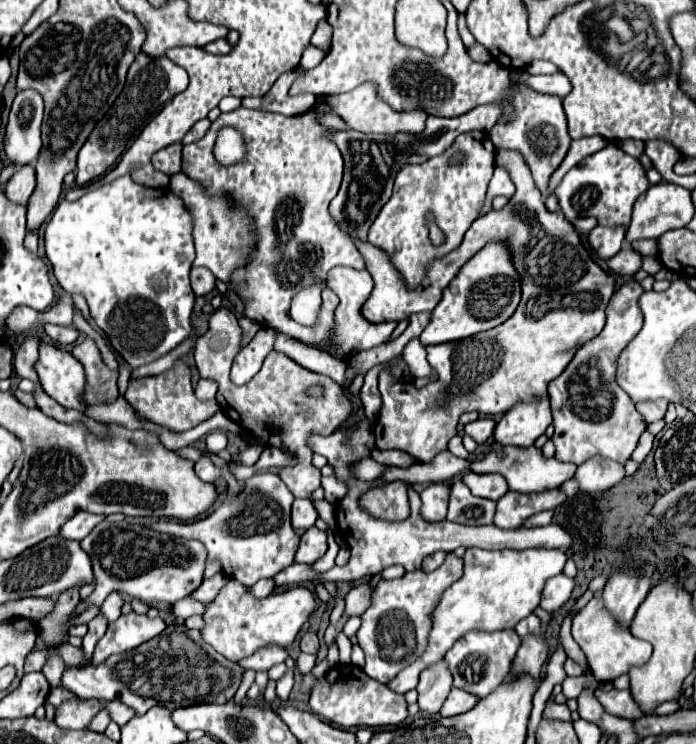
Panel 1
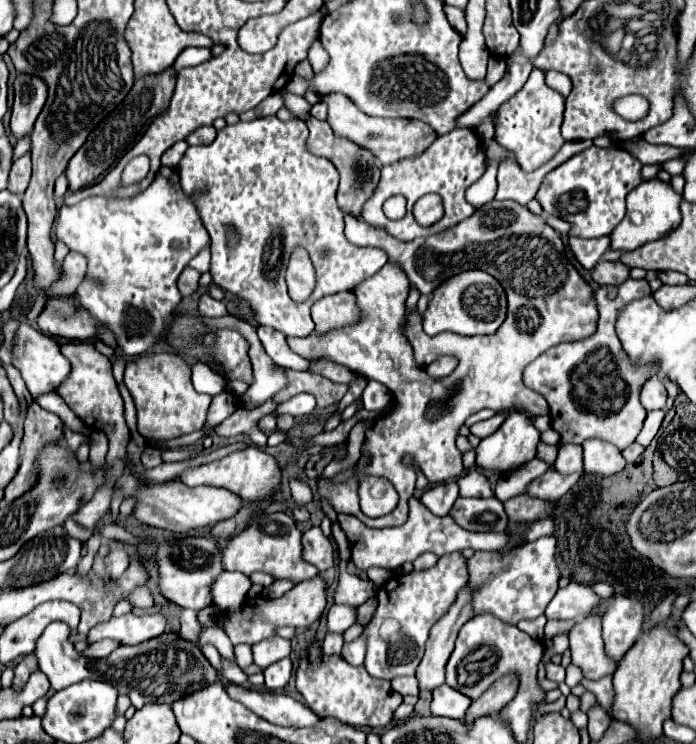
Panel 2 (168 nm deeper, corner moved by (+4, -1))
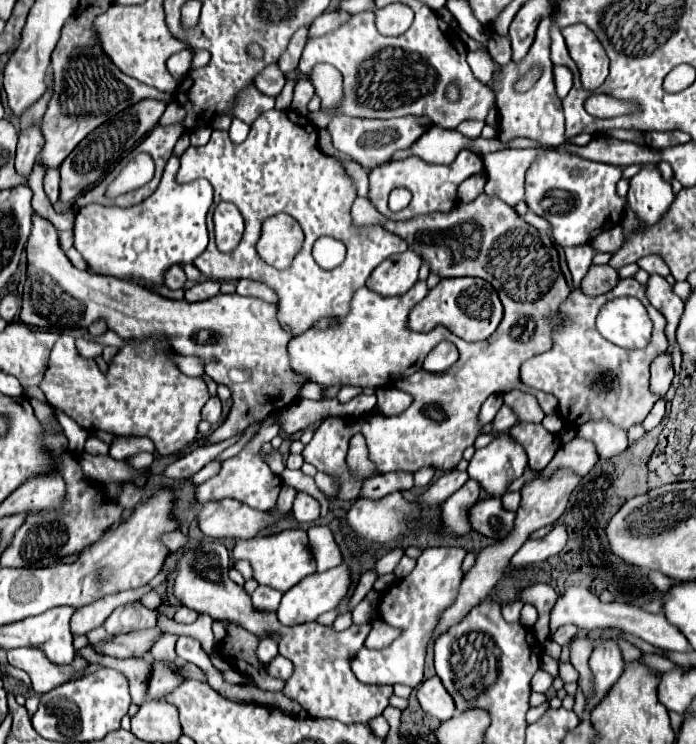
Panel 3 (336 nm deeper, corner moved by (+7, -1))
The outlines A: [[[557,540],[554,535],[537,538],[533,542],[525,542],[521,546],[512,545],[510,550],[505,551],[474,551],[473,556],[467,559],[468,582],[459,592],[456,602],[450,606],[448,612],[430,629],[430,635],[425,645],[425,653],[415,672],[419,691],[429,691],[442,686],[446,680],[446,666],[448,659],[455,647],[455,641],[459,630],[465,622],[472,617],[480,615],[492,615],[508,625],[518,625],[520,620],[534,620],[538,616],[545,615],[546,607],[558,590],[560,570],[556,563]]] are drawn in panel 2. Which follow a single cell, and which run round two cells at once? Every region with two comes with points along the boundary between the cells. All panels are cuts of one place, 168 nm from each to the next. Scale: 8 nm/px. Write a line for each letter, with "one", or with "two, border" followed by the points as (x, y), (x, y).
A: two, border (466, 585), (470, 588), (470, 605), (473, 616)

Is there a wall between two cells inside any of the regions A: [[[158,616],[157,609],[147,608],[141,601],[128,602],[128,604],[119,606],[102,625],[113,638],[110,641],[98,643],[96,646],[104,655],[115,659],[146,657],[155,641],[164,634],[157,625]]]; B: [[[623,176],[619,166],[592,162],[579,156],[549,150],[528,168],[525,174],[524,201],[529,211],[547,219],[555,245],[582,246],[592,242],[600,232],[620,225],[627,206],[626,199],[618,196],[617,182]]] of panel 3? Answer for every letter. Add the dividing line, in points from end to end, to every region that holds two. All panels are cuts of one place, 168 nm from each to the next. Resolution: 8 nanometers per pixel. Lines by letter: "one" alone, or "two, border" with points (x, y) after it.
A: two, border (156, 625), (128, 631), (113, 637)
B: one

